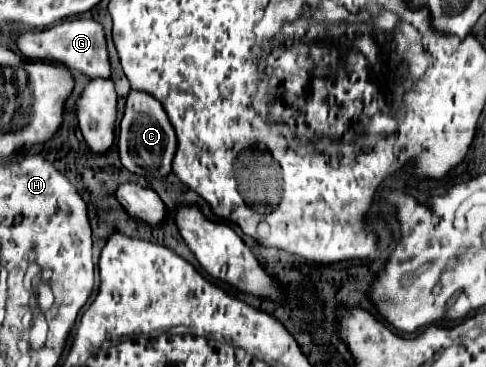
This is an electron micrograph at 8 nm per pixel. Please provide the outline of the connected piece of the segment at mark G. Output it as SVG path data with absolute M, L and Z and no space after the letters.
M78 17L62 21L60 25L52 25L42 31L28 31L16 37L16 47L28 59L52 59L66 65L72 71L80 71L94 77L110 77L110 61L106 51L106 39L102 25L93 19Z

